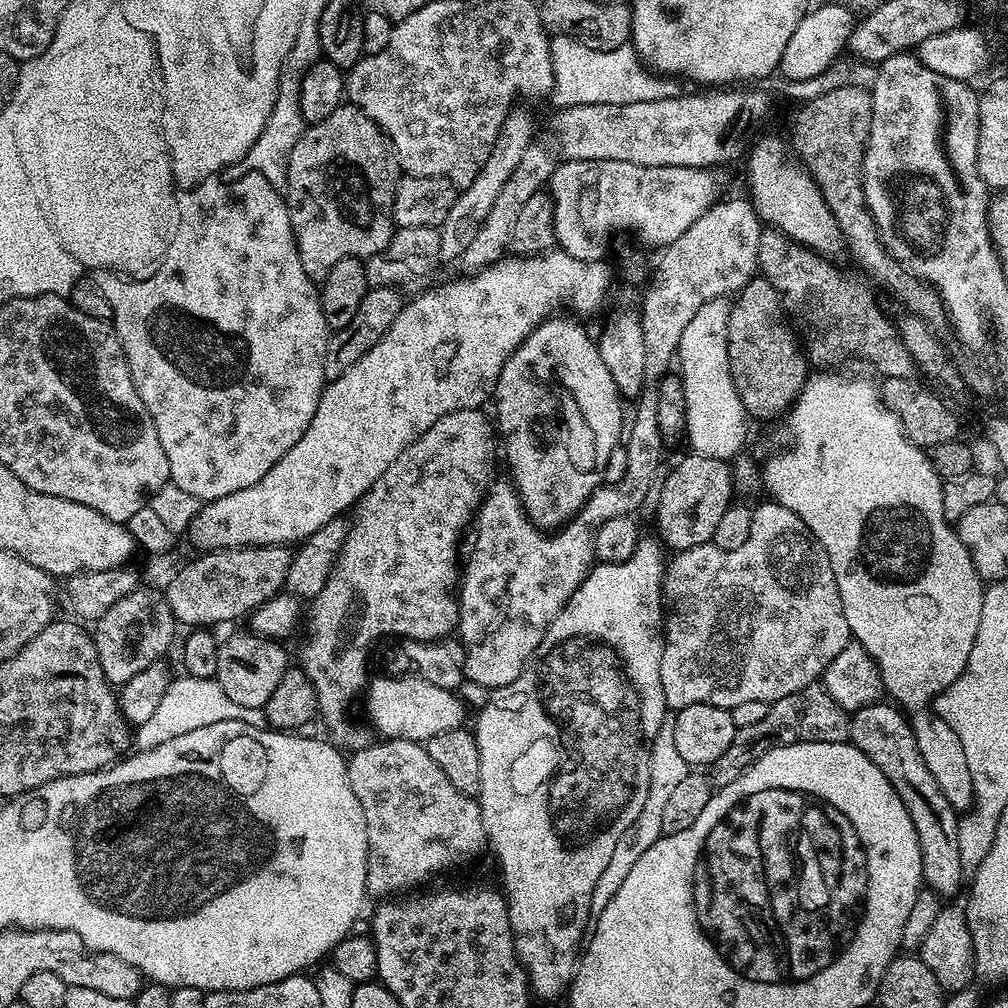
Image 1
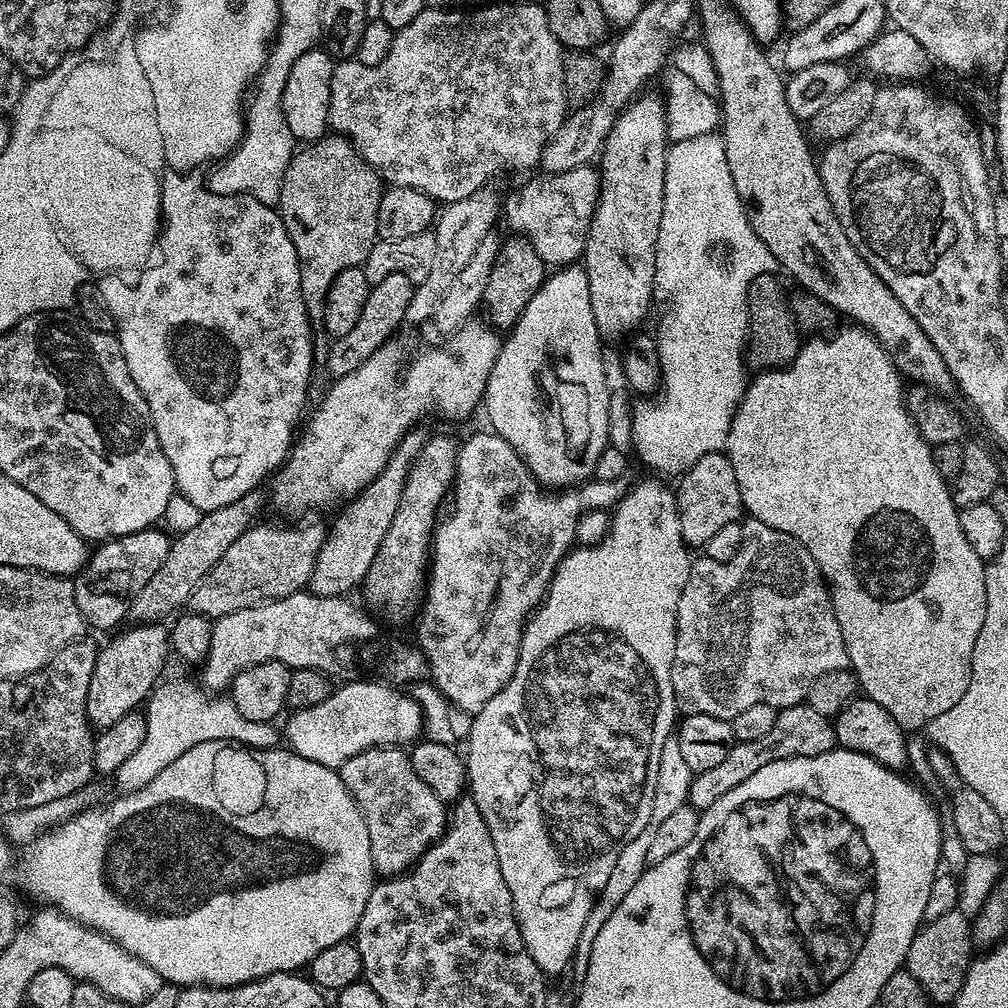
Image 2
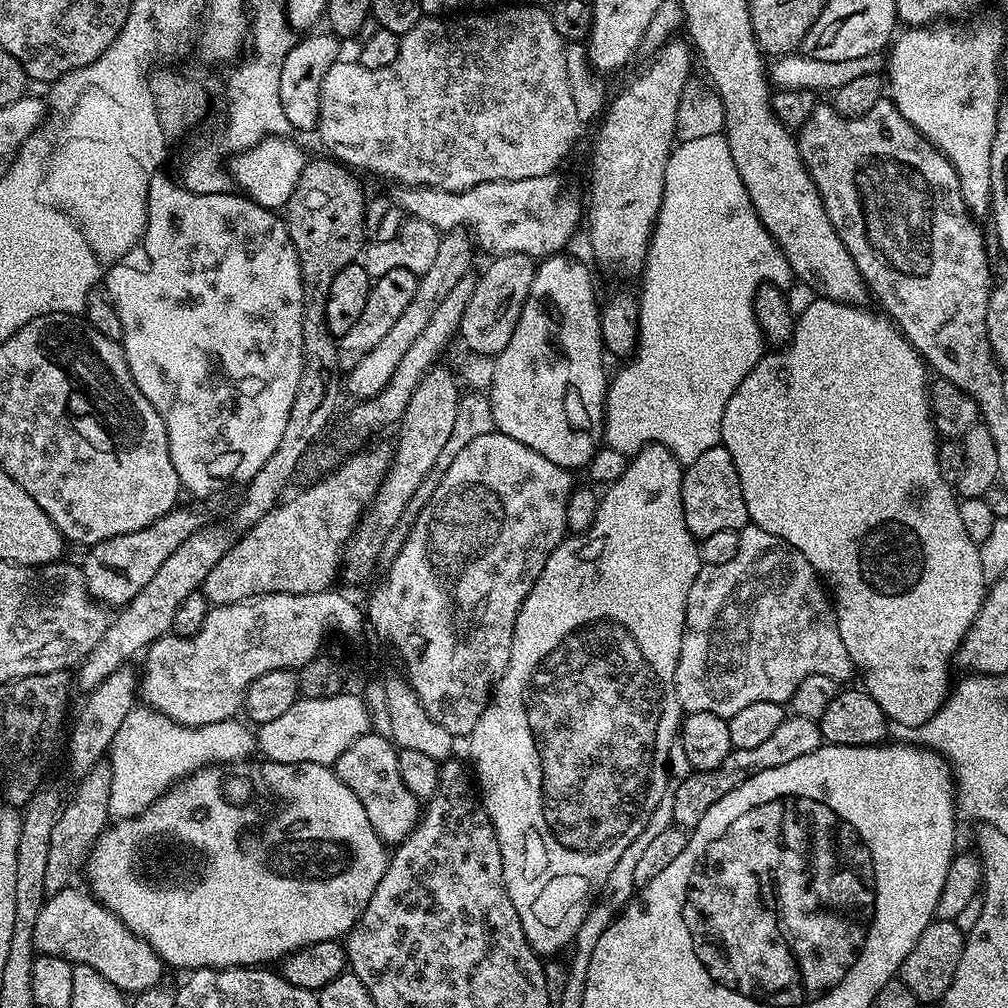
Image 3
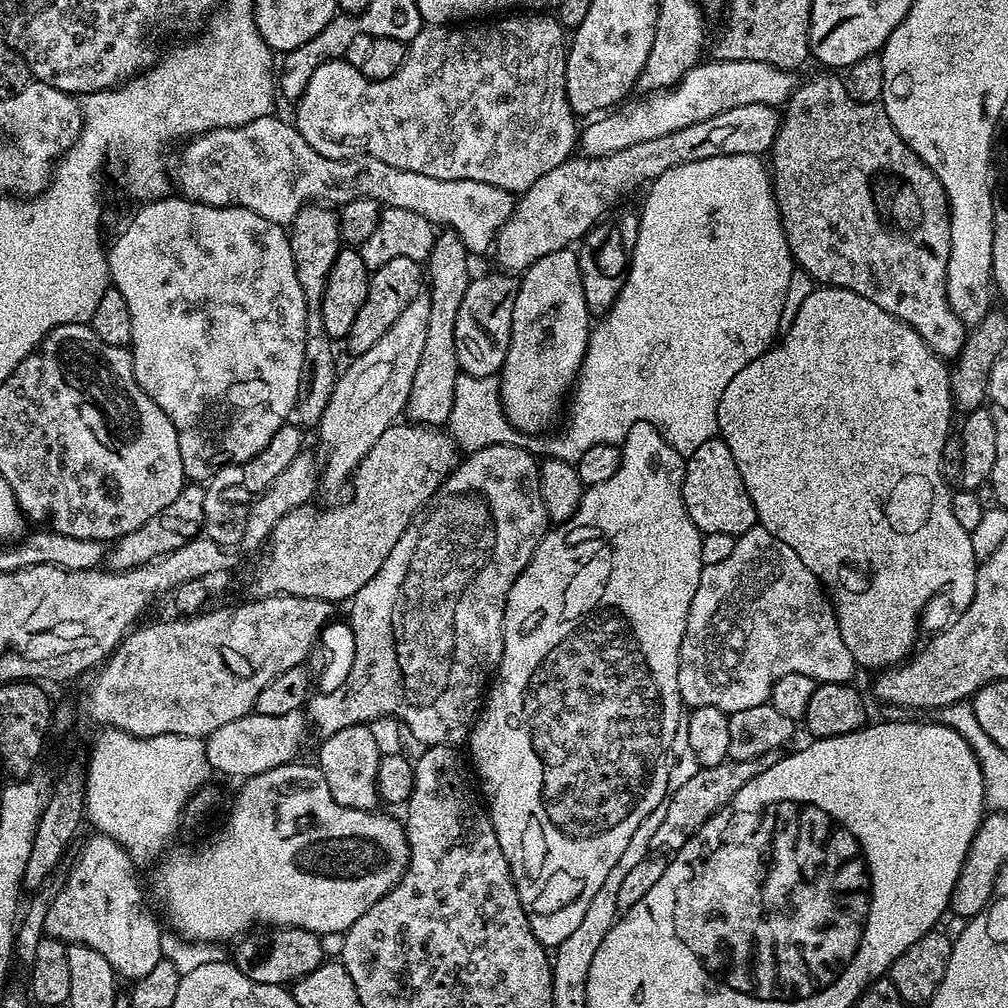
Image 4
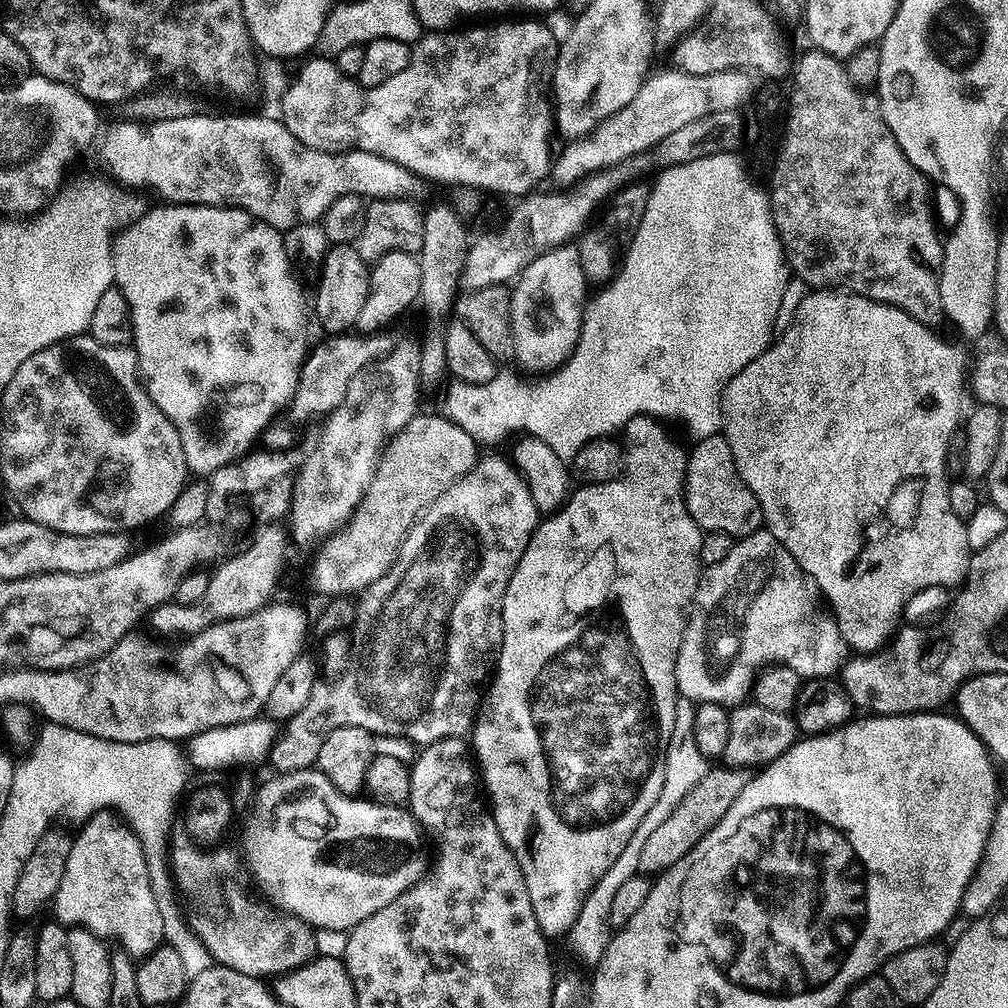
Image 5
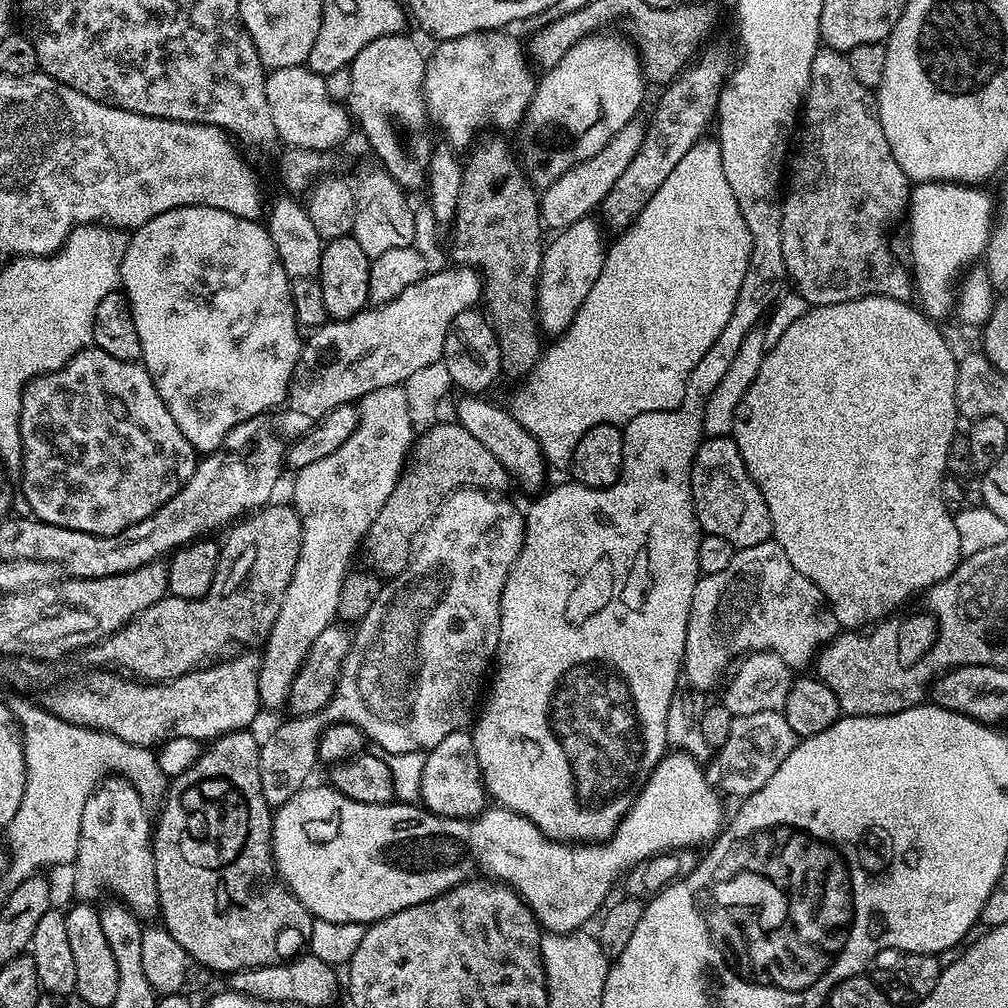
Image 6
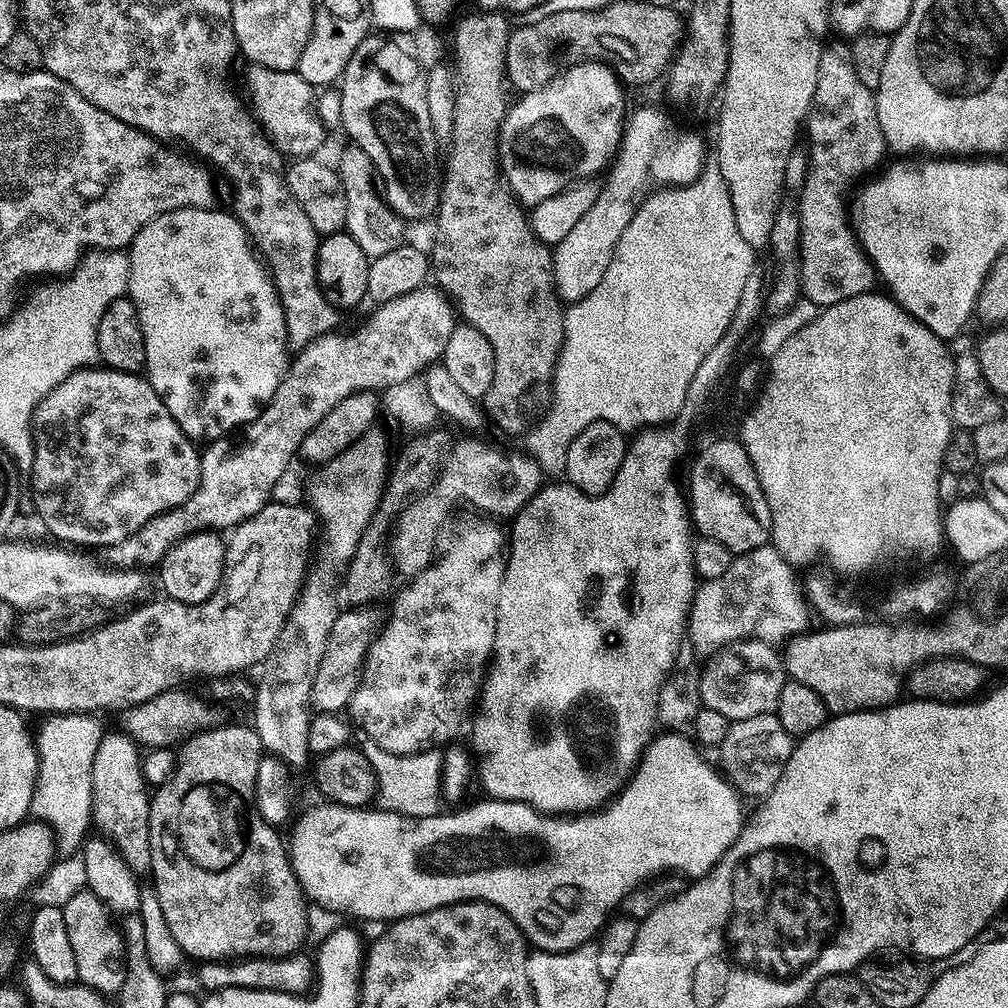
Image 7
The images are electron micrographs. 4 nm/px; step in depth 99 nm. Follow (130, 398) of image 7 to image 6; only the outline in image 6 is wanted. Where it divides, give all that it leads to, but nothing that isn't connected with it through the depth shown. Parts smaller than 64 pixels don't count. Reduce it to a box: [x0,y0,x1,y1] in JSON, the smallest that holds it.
[20,346,198,534]

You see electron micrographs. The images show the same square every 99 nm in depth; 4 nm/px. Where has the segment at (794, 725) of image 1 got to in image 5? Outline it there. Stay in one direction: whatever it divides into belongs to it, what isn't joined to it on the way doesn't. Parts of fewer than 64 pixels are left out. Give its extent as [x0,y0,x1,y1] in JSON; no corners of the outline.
[638,766,745,878]

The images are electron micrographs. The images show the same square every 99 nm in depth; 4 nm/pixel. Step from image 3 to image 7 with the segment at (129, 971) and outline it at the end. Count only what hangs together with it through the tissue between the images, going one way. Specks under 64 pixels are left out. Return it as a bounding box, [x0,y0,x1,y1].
[91,731,151,870]

